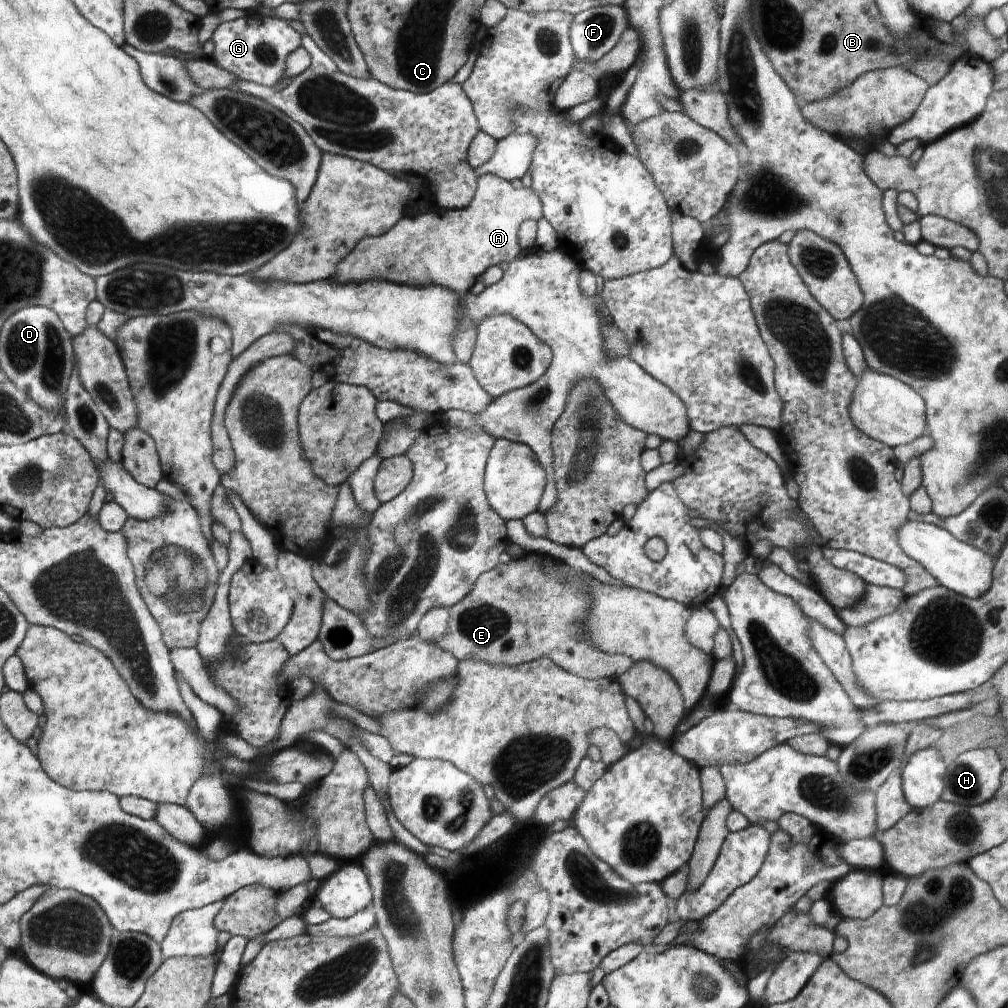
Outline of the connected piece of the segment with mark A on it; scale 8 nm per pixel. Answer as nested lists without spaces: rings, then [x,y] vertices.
[[[484,174],[484,176],[478,177],[477,181],[477,191],[476,197],[473,199],[473,203],[469,205],[466,209],[454,209],[447,210],[444,208],[433,207],[427,212],[422,212],[422,214],[409,216],[406,215],[399,222],[396,222],[396,225],[393,228],[390,228],[386,234],[382,234],[381,236],[366,236],[366,238],[362,238],[360,242],[354,246],[354,249],[343,259],[336,264],[336,274],[334,274],[334,280],[338,282],[338,284],[342,284],[342,282],[354,282],[354,284],[358,284],[358,282],[370,282],[370,280],[376,280],[376,278],[380,278],[380,280],[386,280],[386,282],[394,282],[394,284],[408,284],[408,286],[418,286],[418,288],[422,288],[422,286],[444,286],[444,288],[448,288],[448,290],[452,290],[452,292],[458,292],[460,296],[462,296],[462,307],[464,306],[464,294],[468,294],[470,292],[470,288],[474,286],[474,278],[478,278],[486,268],[490,268],[490,266],[500,265],[502,262],[511,262],[514,261],[521,254],[521,246],[520,246],[520,227],[527,220],[538,221],[544,217],[544,204],[541,202],[540,196],[534,191],[532,188],[526,188],[522,186],[521,188],[514,188],[511,182],[507,182],[505,179],[499,178],[496,174]]]

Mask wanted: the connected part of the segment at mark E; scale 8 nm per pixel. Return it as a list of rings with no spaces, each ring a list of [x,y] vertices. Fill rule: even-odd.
[[[526,555],[518,560],[511,560],[508,564],[497,565],[493,570],[483,573],[477,579],[474,589],[449,609],[448,632],[437,645],[450,652],[457,661],[474,658],[490,666],[517,666],[546,656],[564,671],[578,677],[621,677],[626,670],[632,668],[633,660],[620,654],[604,654],[582,638],[582,622],[592,600],[586,592],[580,590],[580,584],[588,578],[571,568],[568,562],[562,564],[536,555]]]

